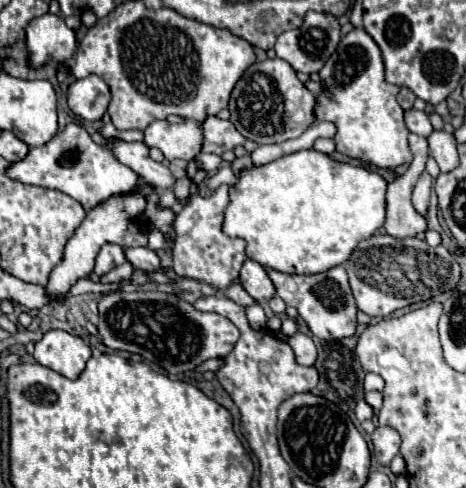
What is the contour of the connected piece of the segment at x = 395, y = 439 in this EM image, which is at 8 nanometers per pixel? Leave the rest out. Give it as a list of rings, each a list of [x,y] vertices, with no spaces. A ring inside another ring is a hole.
[[[378,426],[372,434],[372,444],[374,444],[376,460],[382,466],[388,466],[392,462],[392,458],[398,454],[400,434],[396,434],[396,430],[392,430],[390,426]]]

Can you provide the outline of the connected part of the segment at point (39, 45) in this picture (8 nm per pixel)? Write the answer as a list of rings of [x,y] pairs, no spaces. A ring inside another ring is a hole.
[[[56,14],[32,18],[26,26],[26,50],[32,68],[66,62],[76,50],[74,30]]]

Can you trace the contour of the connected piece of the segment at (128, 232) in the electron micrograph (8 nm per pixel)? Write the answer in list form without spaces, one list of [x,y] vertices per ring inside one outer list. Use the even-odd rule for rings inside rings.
[[[142,186],[140,192],[136,194],[124,194],[120,198],[110,198],[108,202],[102,202],[100,206],[96,206],[94,210],[90,210],[86,214],[86,220],[78,226],[78,230],[74,232],[74,236],[70,238],[70,242],[66,244],[66,252],[64,252],[64,260],[56,266],[56,270],[50,274],[48,280],[48,294],[54,300],[62,300],[64,294],[70,290],[70,286],[78,280],[78,278],[88,278],[88,274],[92,272],[94,260],[98,250],[106,243],[113,243],[122,246],[122,248],[134,248],[134,246],[146,246],[148,244],[148,234],[144,230],[142,224],[132,222],[134,218],[142,216],[144,210],[144,196],[152,192],[150,186]]]

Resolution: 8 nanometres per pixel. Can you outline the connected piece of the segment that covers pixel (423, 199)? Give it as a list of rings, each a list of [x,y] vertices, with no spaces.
[[[424,172],[424,174],[418,178],[418,182],[416,182],[416,186],[414,186],[414,192],[412,192],[412,204],[414,204],[414,208],[416,208],[424,218],[426,218],[426,212],[428,212],[428,206],[430,206],[432,186],[434,186],[434,178],[432,178],[428,172]]]

